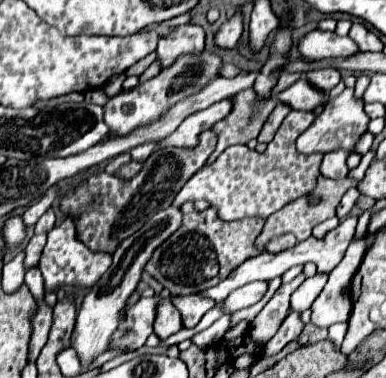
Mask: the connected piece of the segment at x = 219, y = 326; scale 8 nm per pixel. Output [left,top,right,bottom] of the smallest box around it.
[191,314,233,347]

